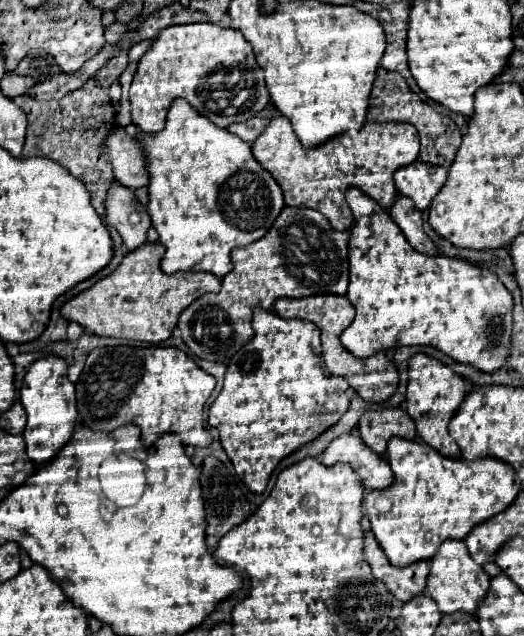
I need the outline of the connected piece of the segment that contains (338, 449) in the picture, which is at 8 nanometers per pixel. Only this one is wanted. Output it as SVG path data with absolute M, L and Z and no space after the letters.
M340 435L334 439L328 449L320 455L320 463L332 467L334 463L348 463L364 479L364 487L386 489L394 481L394 473L384 457L370 451L358 435Z

